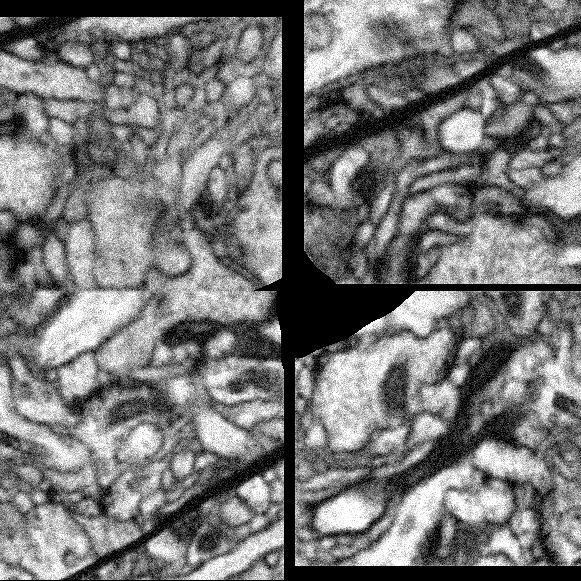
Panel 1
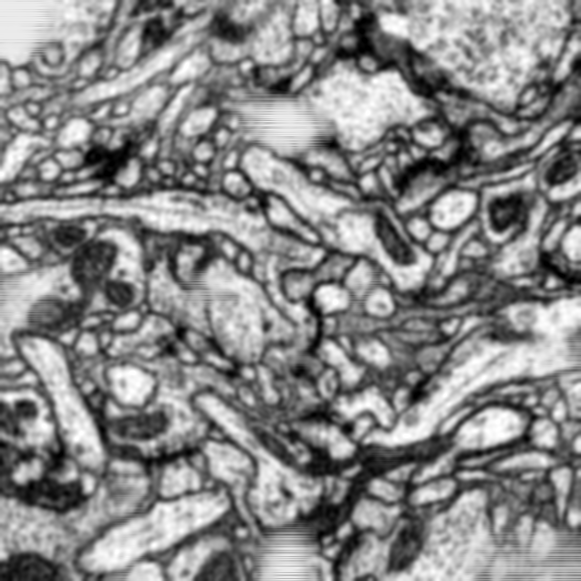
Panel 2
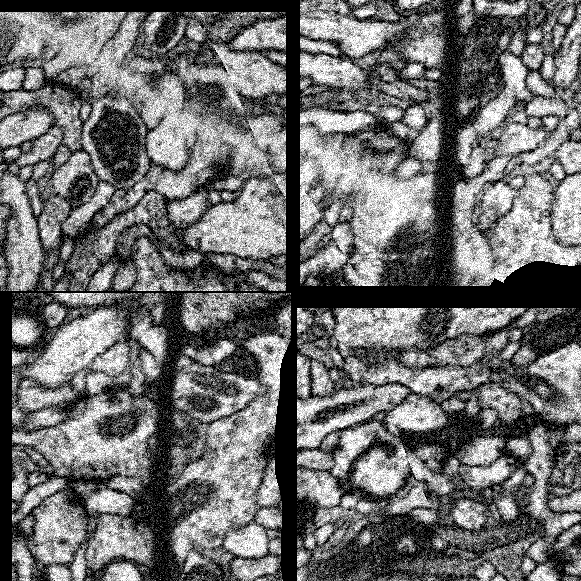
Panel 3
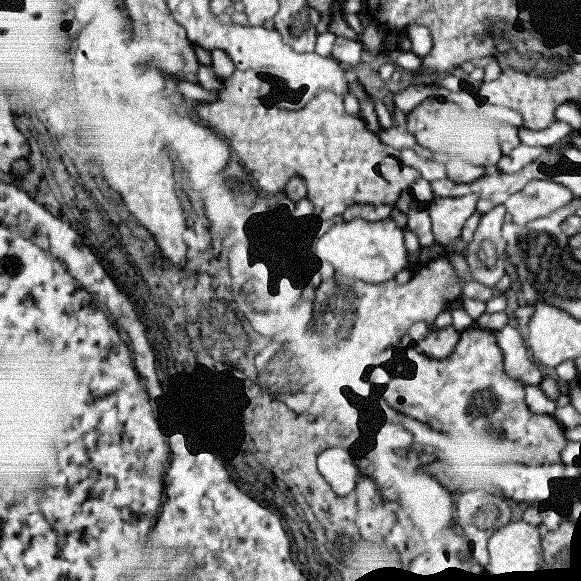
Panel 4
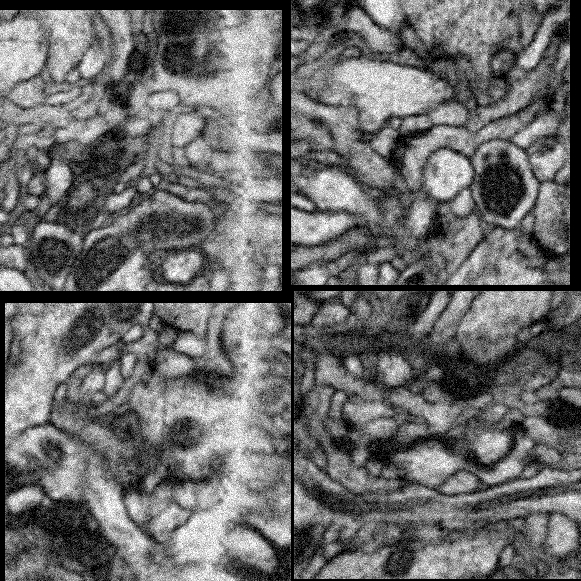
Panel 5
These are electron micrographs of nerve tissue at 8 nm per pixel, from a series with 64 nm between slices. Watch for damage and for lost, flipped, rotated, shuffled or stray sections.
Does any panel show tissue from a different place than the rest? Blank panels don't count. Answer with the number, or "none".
4

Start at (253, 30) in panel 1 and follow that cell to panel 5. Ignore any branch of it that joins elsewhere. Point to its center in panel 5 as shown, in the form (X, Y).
(37, 186)

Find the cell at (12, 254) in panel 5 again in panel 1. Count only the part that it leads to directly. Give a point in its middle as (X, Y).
(231, 511)

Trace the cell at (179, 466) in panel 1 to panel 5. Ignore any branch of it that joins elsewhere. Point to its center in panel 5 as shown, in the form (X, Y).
(93, 384)

